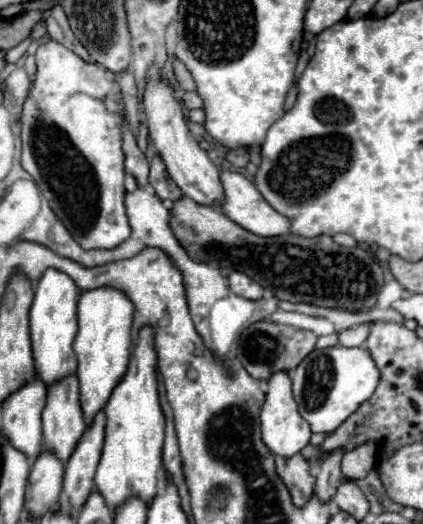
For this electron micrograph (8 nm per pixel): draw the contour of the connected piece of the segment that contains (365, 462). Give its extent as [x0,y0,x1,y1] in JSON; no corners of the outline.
[341,441,377,479]

